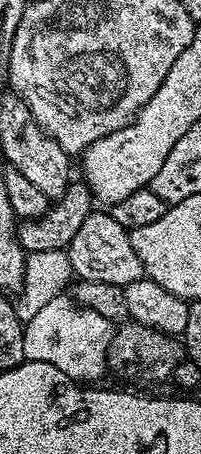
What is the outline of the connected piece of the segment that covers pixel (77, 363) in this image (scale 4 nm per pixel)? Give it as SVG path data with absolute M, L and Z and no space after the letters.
M59 297L49 301L36 317L24 323L24 360L44 361L44 365L53 365L77 383L94 385L102 374L107 374L106 350L110 348L115 330L115 324L100 317L100 313Z

